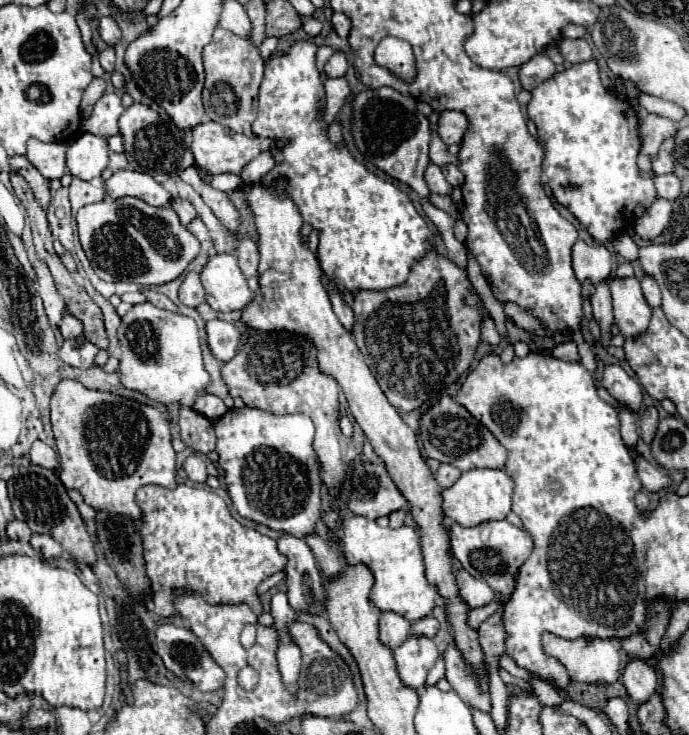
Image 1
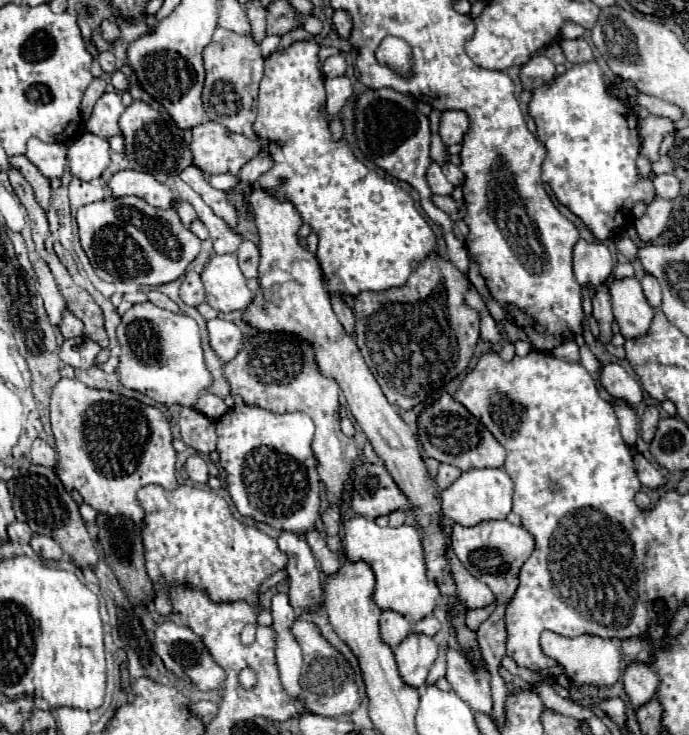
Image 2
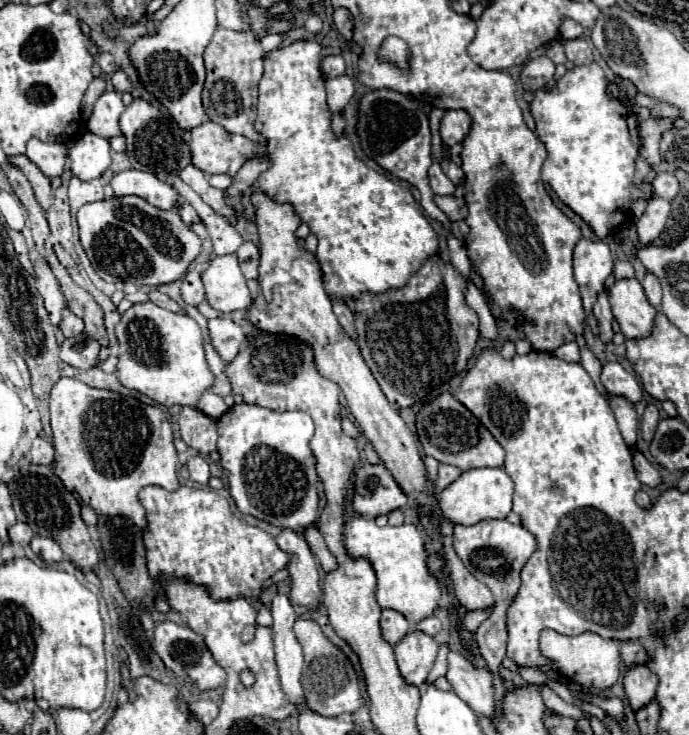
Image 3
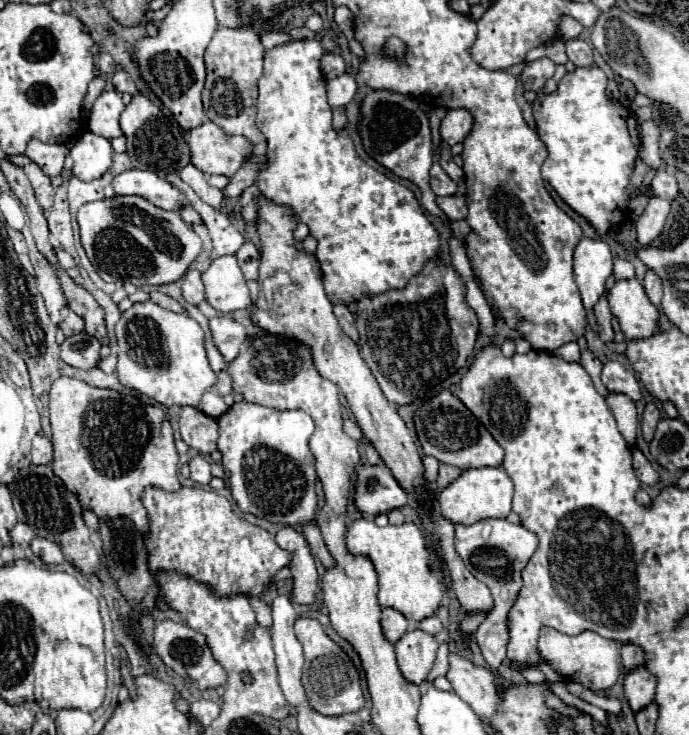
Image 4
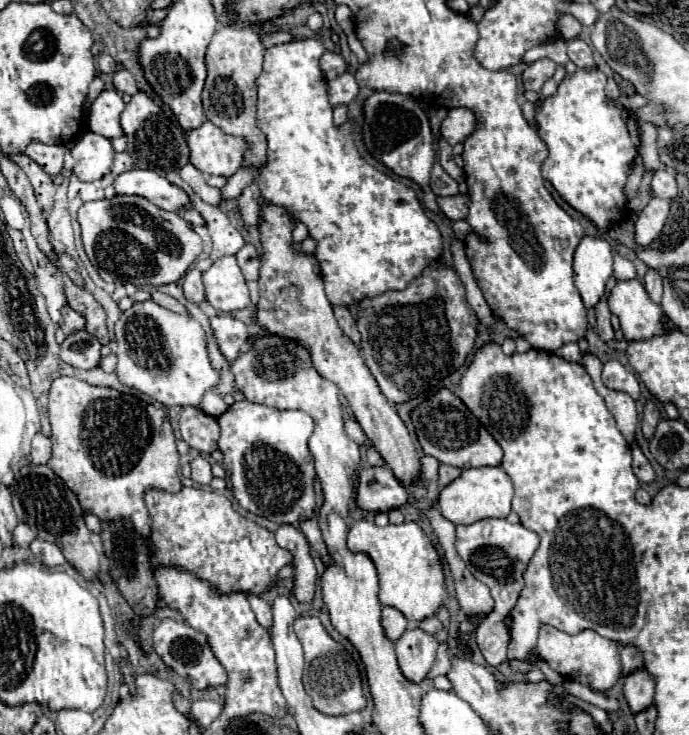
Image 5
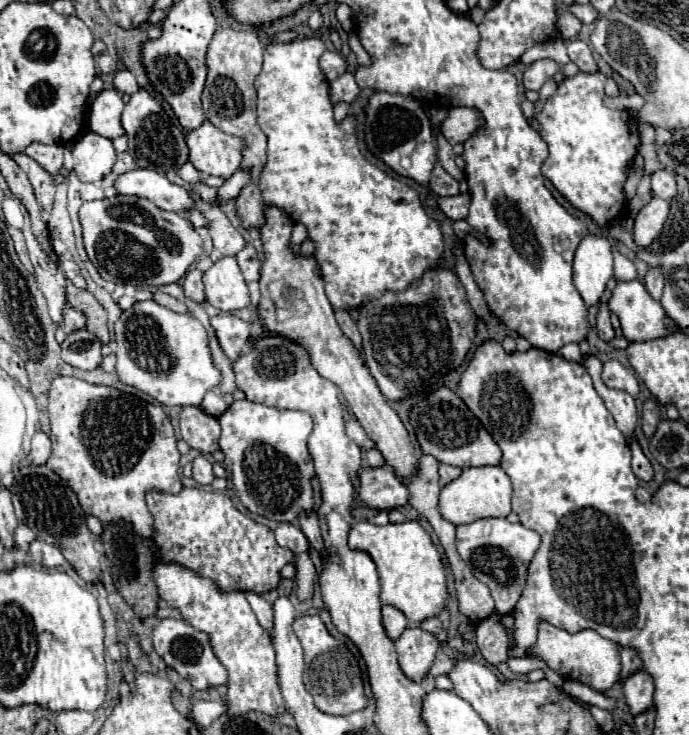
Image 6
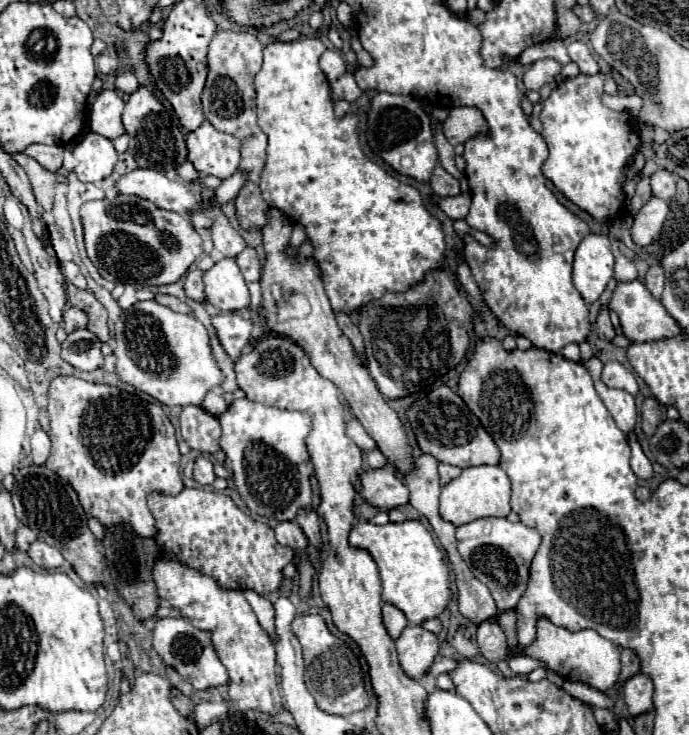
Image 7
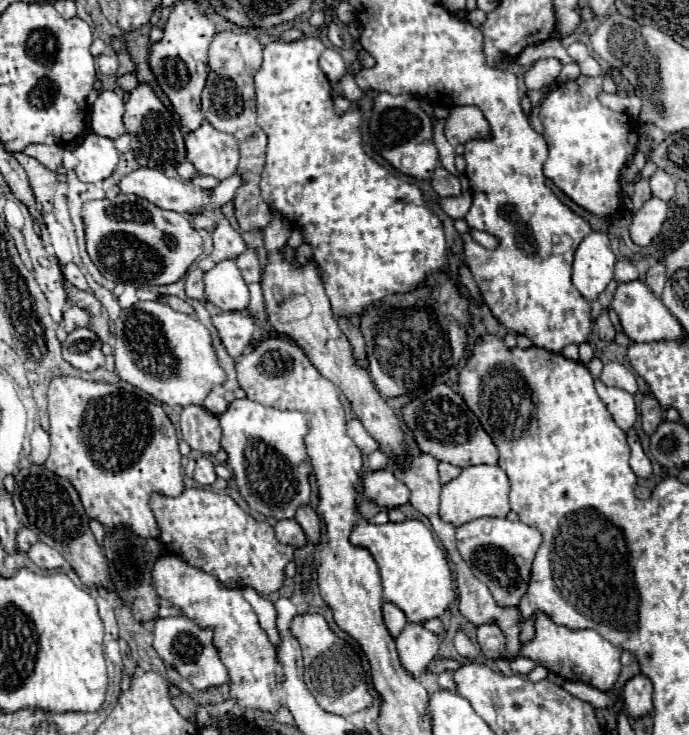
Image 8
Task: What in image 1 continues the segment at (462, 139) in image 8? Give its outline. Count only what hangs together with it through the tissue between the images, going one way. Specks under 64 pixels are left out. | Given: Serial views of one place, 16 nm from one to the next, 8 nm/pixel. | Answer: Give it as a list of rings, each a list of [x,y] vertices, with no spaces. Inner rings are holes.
[[[442,112],[438,118],[438,136],[444,144],[460,144],[468,128],[468,120],[460,112]]]

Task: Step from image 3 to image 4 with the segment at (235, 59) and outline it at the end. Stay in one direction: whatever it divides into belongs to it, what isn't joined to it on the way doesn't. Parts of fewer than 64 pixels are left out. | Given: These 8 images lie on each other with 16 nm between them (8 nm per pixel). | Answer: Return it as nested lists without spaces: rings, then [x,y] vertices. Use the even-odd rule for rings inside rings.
[[[218,28],[212,42],[206,48],[206,84],[202,92],[202,102],[208,118],[222,126],[228,134],[240,134],[254,144],[254,156],[248,160],[266,160],[266,138],[254,126],[256,120],[256,100],[258,100],[258,80],[262,76],[264,48],[254,30],[230,30]]]

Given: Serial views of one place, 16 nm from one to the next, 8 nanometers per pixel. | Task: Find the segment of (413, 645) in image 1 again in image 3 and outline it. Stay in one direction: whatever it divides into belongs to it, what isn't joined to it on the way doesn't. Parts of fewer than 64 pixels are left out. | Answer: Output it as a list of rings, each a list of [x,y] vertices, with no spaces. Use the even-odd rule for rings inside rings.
[[[408,632],[394,648],[394,654],[402,678],[412,686],[422,686],[436,660],[438,644],[432,636],[424,636],[422,632]]]

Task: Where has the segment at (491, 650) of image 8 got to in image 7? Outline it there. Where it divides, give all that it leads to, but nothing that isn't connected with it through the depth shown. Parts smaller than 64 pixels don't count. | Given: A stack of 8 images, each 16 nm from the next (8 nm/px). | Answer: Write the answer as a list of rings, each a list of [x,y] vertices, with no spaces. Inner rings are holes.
[[[490,618],[490,620],[482,622],[478,626],[478,638],[476,638],[482,656],[492,664],[506,660],[506,650],[508,650],[506,634],[496,620],[498,618]]]

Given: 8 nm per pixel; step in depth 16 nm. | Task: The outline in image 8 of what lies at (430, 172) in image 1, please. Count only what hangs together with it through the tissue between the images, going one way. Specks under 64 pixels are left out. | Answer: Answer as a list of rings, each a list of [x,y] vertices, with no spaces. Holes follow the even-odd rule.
[[[438,166],[432,174],[432,188],[438,196],[446,198],[446,196],[458,196],[460,194],[460,182],[456,176],[448,174],[442,166]]]

